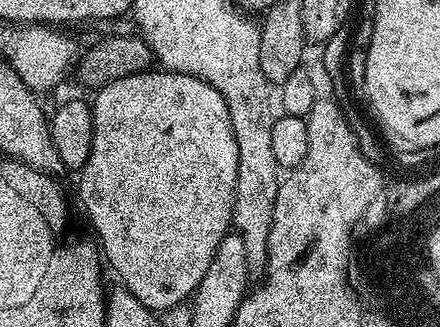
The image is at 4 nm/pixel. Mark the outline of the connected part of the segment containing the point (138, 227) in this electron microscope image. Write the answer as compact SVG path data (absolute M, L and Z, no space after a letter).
M146 71L144 73L136 73L135 75L127 75L123 79L115 79L115 83L107 83L100 86L96 90L97 98L92 98L91 108L93 110L93 142L91 143L91 155L87 159L87 163L79 171L79 177L81 182L77 185L77 193L81 196L81 205L85 208L85 213L89 216L89 221L93 224L93 229L97 232L97 237L101 240L99 244L100 252L103 254L104 260L111 268L117 272L117 277L122 286L131 291L131 295L135 295L135 299L139 299L139 303L143 303L148 309L154 311L164 311L169 308L173 308L176 305L188 302L196 293L199 283L203 279L203 275L207 275L207 267L211 267L211 259L215 259L215 251L219 247L219 243L225 234L230 232L233 223L233 204L237 198L237 168L239 167L239 147L236 145L236 141L233 139L233 134L229 128L229 117L226 116L225 105L222 105L223 99L218 96L219 91L215 91L215 87L211 87L211 83L207 83L203 79L198 81L190 80L188 77L174 77L171 72L168 71Z

